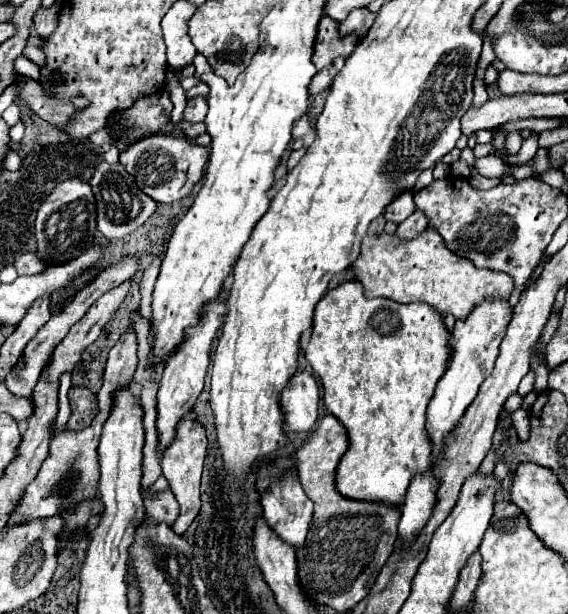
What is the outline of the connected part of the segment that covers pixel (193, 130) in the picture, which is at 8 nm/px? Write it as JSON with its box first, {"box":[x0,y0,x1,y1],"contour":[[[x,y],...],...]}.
{"box":[178,121,206,139],"contour":[[[180,121],[178,123],[178,127],[180,127],[180,131],[186,135],[186,137],[190,137],[190,139],[196,139],[200,133],[206,133],[206,125],[204,123],[188,123],[188,121]]]}

